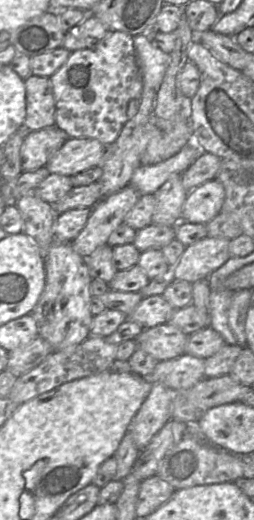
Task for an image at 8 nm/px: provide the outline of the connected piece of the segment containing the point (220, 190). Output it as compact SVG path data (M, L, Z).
M216 178L188 193L181 211L181 222L207 224L222 209L225 189Z

